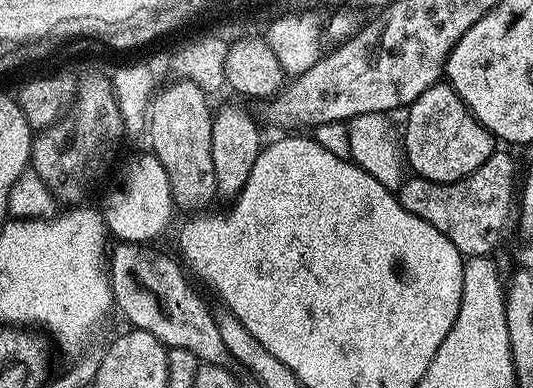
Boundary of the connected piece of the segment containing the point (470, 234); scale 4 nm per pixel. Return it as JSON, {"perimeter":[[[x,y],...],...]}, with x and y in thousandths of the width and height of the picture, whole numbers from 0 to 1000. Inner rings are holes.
{"perimeter":[[[929,389],[906,430],[844,477],[780,451],[762,454],[749,485],[749,515],[771,554],[809,575],[816,595],[831,595],[831,606],[839,606],[874,665],[908,662],[934,639],[940,598],[955,570],[955,536],[966,528],[962,415],[951,397]]]}

